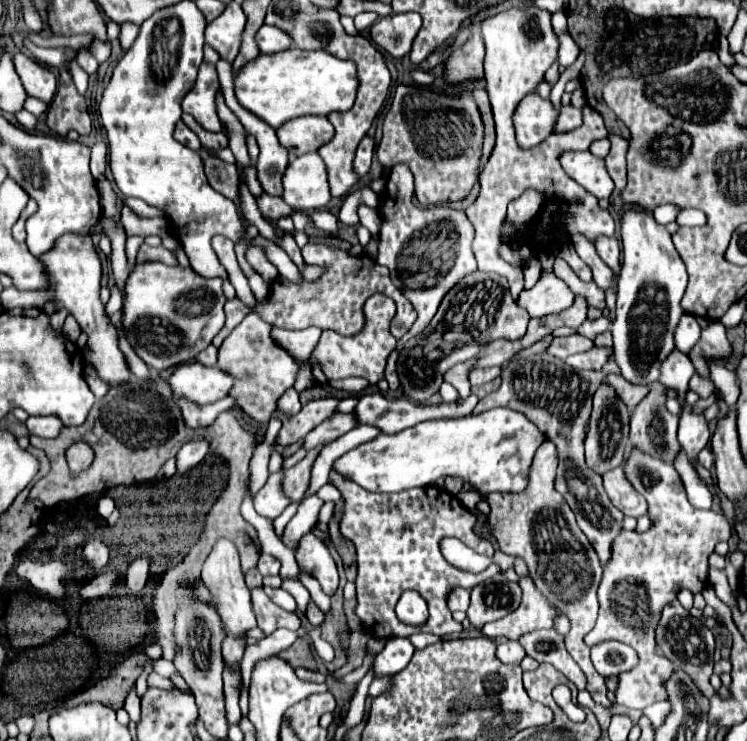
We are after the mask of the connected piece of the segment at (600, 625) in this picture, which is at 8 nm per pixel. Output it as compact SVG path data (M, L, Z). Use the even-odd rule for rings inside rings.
M632 447L628 451L628 457L624 461L624 471L628 480L648 504L648 514L652 518L651 528L638 534L634 531L622 531L620 537L614 541L614 551L610 563L604 567L604 577L598 587L598 599L600 599L600 613L596 627L586 635L586 645L598 645L606 639L614 639L620 643L630 645L638 651L640 663L634 667L634 671L620 675L616 701L628 709L646 709L652 703L666 699L666 689L662 687L662 681L666 681L674 673L674 665L656 653L656 641L654 641L654 629L660 621L660 611L666 603L676 599L676 593L680 589L690 589L694 595L702 593L708 585L708 557L712 555L716 543L730 539L730 523L722 513L716 511L700 511L692 507L686 499L686 492L678 471L672 463L666 463L662 459L654 459L652 455L646 455L644 451L638 451Z

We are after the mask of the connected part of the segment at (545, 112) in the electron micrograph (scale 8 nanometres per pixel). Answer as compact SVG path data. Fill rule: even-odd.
M528 95L514 113L516 139L522 149L530 149L542 143L548 135L554 133L558 123L558 111L554 105L540 95Z

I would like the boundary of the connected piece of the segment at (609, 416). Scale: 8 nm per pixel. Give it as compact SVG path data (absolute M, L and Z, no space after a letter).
M602 383L594 393L594 409L590 417L590 429L586 437L586 463L600 475L618 467L624 461L624 453L628 449L628 427L630 423L630 409L618 399L614 387L610 383Z

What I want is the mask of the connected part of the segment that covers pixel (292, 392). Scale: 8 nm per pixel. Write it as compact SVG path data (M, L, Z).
M294 387L289 388L277 401L277 405L286 415L296 414L302 407L299 400L299 393Z

